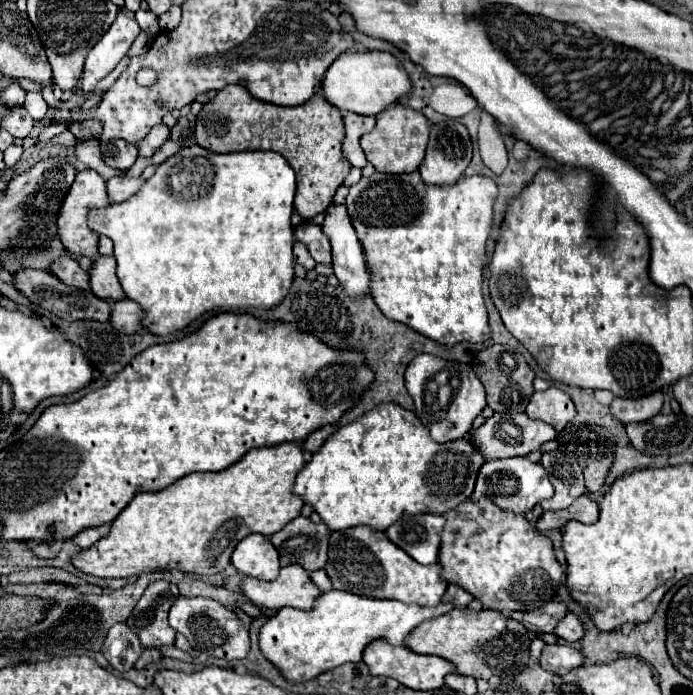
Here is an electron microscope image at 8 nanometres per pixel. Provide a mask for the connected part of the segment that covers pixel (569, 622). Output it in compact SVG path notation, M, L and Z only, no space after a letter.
M568 613L552 631L556 637L560 637L562 641L566 643L576 643L584 637L584 627L582 627L582 621L578 619L578 615L574 613Z

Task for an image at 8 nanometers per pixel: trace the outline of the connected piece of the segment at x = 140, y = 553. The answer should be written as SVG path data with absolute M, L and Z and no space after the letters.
M282 443L268 449L252 449L232 467L220 473L190 473L176 483L168 485L164 491L148 491L148 495L136 495L132 503L116 517L110 533L88 549L82 549L72 557L72 565L94 577L130 577L146 571L170 571L178 569L182 573L194 575L214 575L230 563L234 547L250 533L272 535L280 531L286 523L300 515L304 501L292 493L294 479L304 467L304 449L298 443Z

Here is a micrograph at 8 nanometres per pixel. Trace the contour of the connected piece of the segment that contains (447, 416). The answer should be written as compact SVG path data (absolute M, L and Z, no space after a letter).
M418 355L406 369L406 389L414 399L416 417L428 427L438 443L456 441L468 435L474 419L486 407L486 393L470 365L446 361L436 355Z

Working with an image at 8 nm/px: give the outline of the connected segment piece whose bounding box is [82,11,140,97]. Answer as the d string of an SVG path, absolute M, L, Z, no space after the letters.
M120 11L116 21L110 25L110 29L104 33L104 37L92 47L92 51L86 57L84 77L82 77L84 97L94 93L96 83L104 79L118 65L118 61L132 47L138 33L140 33L140 25L136 23L136 19Z

